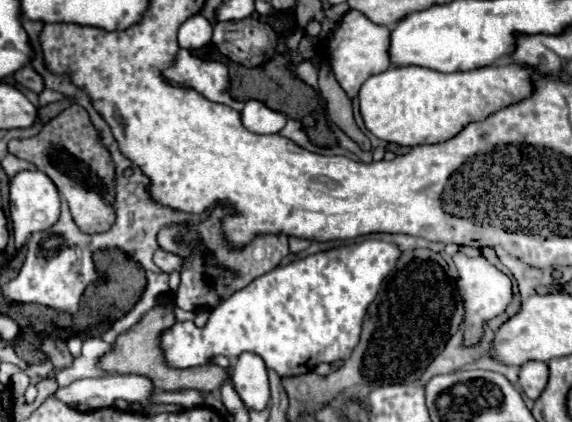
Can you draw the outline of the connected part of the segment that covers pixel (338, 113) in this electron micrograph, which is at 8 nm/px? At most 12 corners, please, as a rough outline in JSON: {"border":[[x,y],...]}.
{"border":[[324,63],[320,93],[330,121],[364,151],[370,141],[354,123],[352,101]]}

